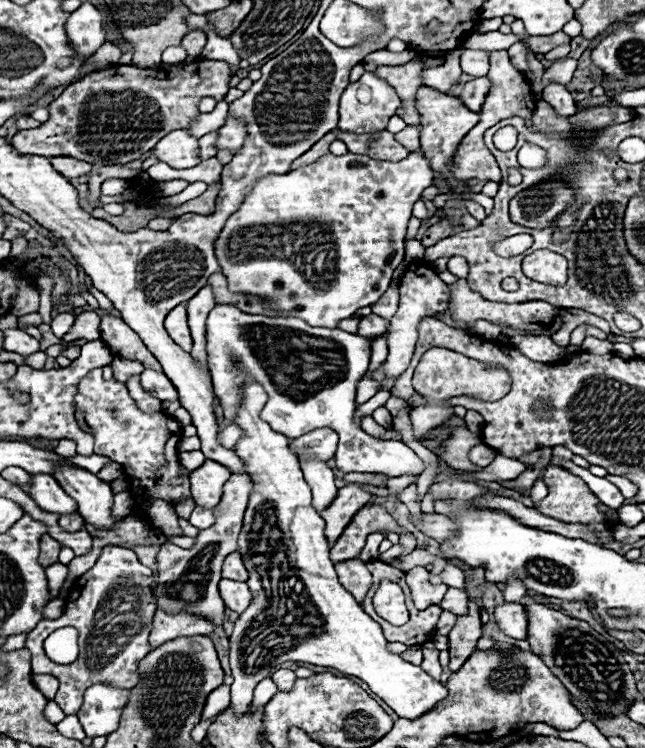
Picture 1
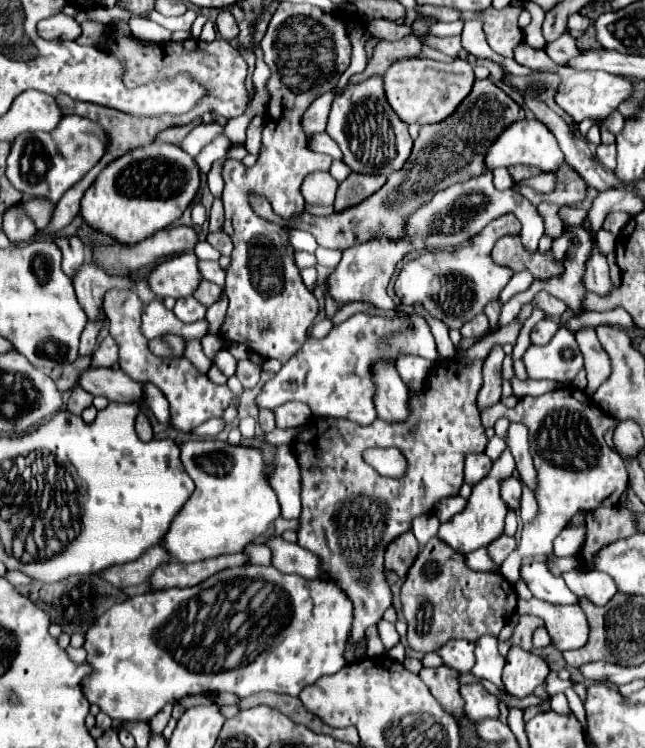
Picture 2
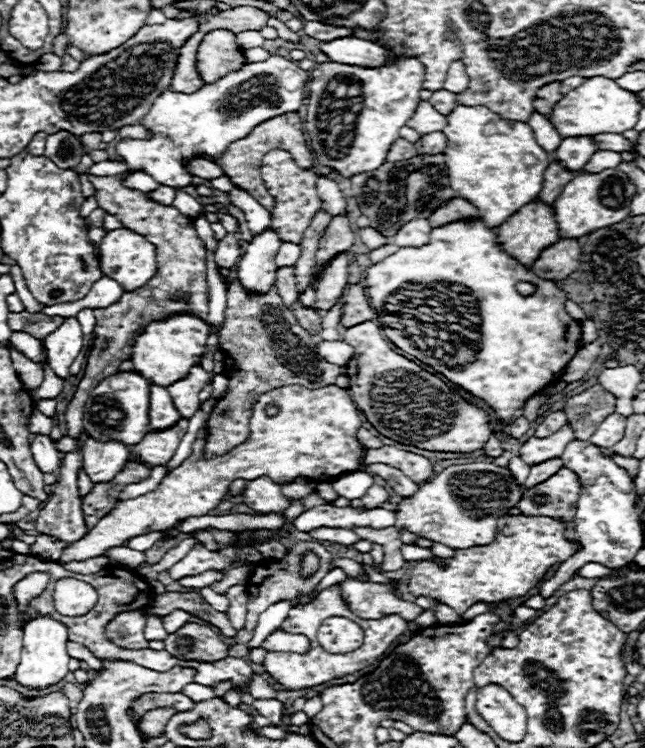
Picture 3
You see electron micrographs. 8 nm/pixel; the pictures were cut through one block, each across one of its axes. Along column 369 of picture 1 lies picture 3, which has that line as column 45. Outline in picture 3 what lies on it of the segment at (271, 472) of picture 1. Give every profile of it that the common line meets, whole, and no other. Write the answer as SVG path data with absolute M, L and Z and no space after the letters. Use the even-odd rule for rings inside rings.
M38 616L34 620L30 620L24 626L24 636L22 636L22 654L20 654L20 664L16 668L14 678L18 680L18 684L22 686L50 686L60 682L70 670L68 670L68 652L66 652L66 644L68 644L68 630L62 622L54 620L52 616Z

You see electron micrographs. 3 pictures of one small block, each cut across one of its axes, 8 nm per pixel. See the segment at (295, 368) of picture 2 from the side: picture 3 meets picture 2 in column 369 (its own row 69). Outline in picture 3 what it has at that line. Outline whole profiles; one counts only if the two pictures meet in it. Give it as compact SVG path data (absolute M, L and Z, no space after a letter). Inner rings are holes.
M386 50L388 64L380 68L362 68L340 64L337 62L324 62L316 65L310 76L308 87L308 100L310 100L310 116L318 116L318 110L326 110L332 114L338 114L338 124L342 124L342 116L346 112L354 112L354 124L350 124L350 130L354 128L354 140L348 146L348 154L342 158L332 158L324 154L320 130L308 128L310 132L310 144L314 146L314 152L318 154L318 160L326 166L332 166L342 176L352 176L358 172L370 172L384 164L386 154L392 146L392 142L398 138L398 130L406 126L410 116L414 114L416 106L420 104L420 90L424 82L424 66L418 58L402 58L396 56L392 50ZM340 76L340 78L336 78ZM350 76L350 78L346 78ZM360 82L360 84L358 84ZM322 94L322 96L320 96ZM364 106L364 108L362 108Z

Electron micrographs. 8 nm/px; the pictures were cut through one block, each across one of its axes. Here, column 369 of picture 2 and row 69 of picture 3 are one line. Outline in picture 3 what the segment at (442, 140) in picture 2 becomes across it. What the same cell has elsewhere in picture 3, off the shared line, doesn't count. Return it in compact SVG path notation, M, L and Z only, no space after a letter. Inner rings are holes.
M212 30L210 34L204 36L202 44L198 46L198 72L202 76L202 80L206 82L216 82L222 76L226 76L228 72L236 72L246 64L242 48L236 44L236 34L230 30Z

